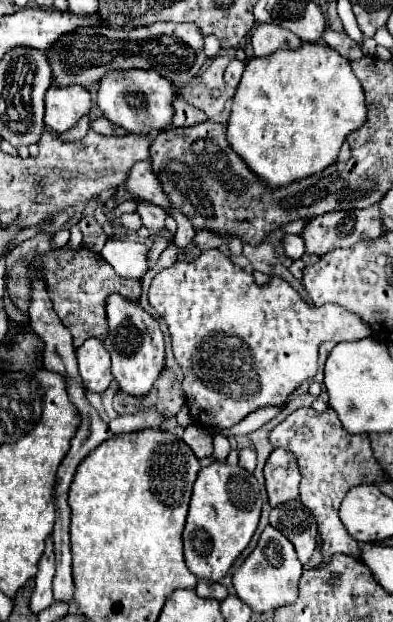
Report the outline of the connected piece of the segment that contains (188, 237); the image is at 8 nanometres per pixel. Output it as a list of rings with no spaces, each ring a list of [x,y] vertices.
[[[170,211],[170,215],[176,219],[176,223],[178,223],[178,231],[176,231],[176,235],[174,235],[174,243],[178,245],[178,247],[186,247],[190,241],[192,241],[192,237],[194,237],[194,227],[190,225],[190,221],[186,219],[186,217],[182,217],[182,213],[178,213],[178,211]]]

